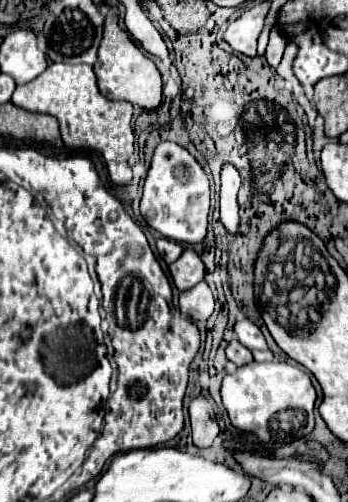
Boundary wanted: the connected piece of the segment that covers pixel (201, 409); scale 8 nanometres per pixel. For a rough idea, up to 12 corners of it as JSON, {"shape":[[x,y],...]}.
{"shape":[[202,396],[188,406],[194,446],[212,446],[220,434],[210,402]]}

